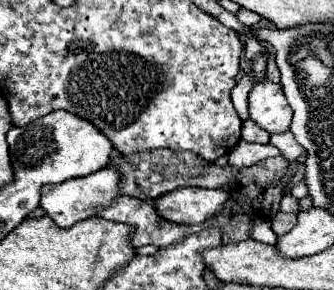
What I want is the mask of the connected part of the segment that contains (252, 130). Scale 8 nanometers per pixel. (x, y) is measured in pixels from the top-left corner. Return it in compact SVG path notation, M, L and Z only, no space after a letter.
M252 119L242 123L242 141L256 141L256 143L268 143L270 133L262 131L262 127L258 127Z

